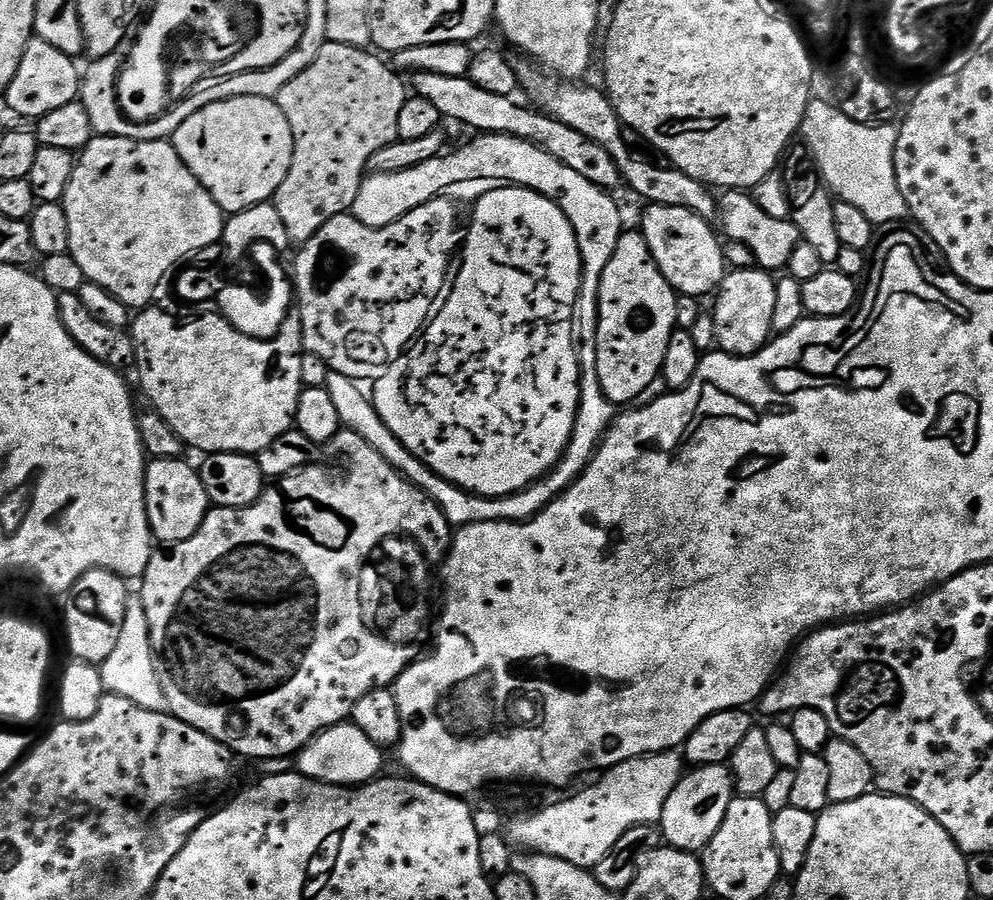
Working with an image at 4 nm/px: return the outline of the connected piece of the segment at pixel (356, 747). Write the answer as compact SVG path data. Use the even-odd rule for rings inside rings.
M351 722L335 724L333 728L327 728L324 732L318 733L305 748L295 757L294 768L300 775L316 780L319 784L335 784L337 786L359 786L369 784L370 781L377 779L384 768L384 756L380 745L370 742L362 730Z

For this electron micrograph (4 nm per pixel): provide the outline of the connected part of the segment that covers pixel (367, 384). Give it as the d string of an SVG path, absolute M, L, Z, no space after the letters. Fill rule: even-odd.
M457 183L455 186L444 184L444 189L441 192L431 192L428 200L422 200L419 206L410 208L411 215L408 216L407 220L402 220L400 224L388 229L366 226L354 219L351 214L330 218L330 222L326 222L326 226L322 226L322 230L318 230L318 234L314 234L314 238L310 238L297 251L300 253L296 256L294 300L298 308L300 304L298 315L304 331L304 351L310 354L317 354L326 362L329 371L344 374L346 378L355 381L358 390L362 390L362 394L368 396L372 405L378 410L379 416L386 422L386 426L390 426L390 430L398 438L398 442L402 442L402 446L406 446L406 450L410 450L410 454L414 454L414 458L418 458L426 466L430 466L430 470L437 472L442 479L449 480L452 484L457 484L459 488L465 488L467 492L473 492L476 496L505 496L506 494L514 494L518 490L530 486L541 476L545 476L564 456L566 446L570 442L570 434L574 430L576 411L580 405L580 367L578 366L578 358L572 341L572 316L576 312L576 300L580 296L580 251L578 250L577 236L574 234L573 227L570 226L566 214L560 211L560 208L557 208L556 204L551 203L544 195L520 185L516 187L498 187L494 189L494 192L490 192L488 200L484 200L484 204L480 204L480 208L476 208L476 224L472 224L472 240L468 240L470 208L474 206L466 198L468 189L469 185L466 184L459 185ZM443 246L444 253L441 254L440 258L432 258L432 250L440 250Z

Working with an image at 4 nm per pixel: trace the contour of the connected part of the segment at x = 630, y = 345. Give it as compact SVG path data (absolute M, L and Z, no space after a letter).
M621 231L614 258L602 270L600 317L596 323L598 382L604 397L614 406L631 405L631 400L638 399L658 380L670 338L677 331L677 295L658 270L643 231Z

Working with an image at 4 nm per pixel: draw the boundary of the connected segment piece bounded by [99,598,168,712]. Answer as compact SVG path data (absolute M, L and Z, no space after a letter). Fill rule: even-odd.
M138 598L129 599L126 606L126 622L122 622L122 634L118 634L118 646L114 646L110 658L99 665L100 677L104 683L105 693L130 698L138 706L155 712L165 711L168 707L158 682L158 674L150 646L150 626L146 622L146 610Z

